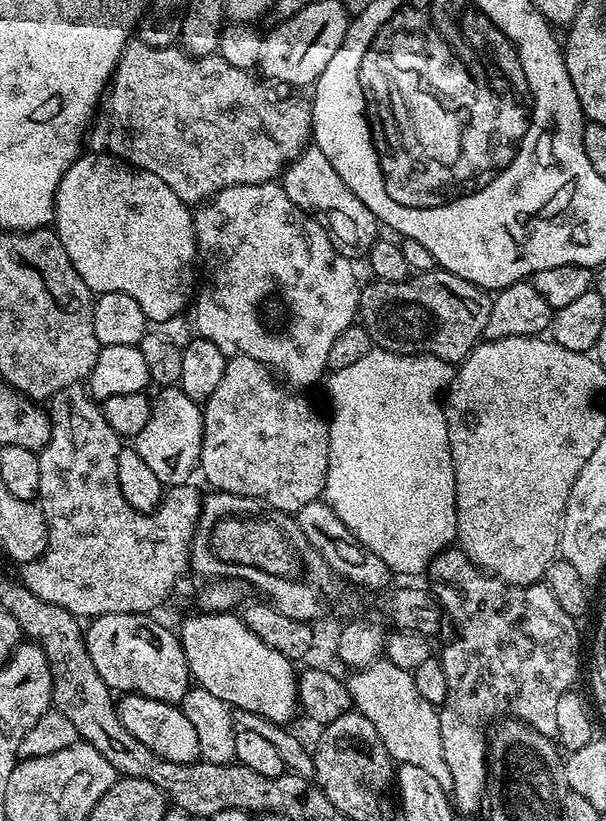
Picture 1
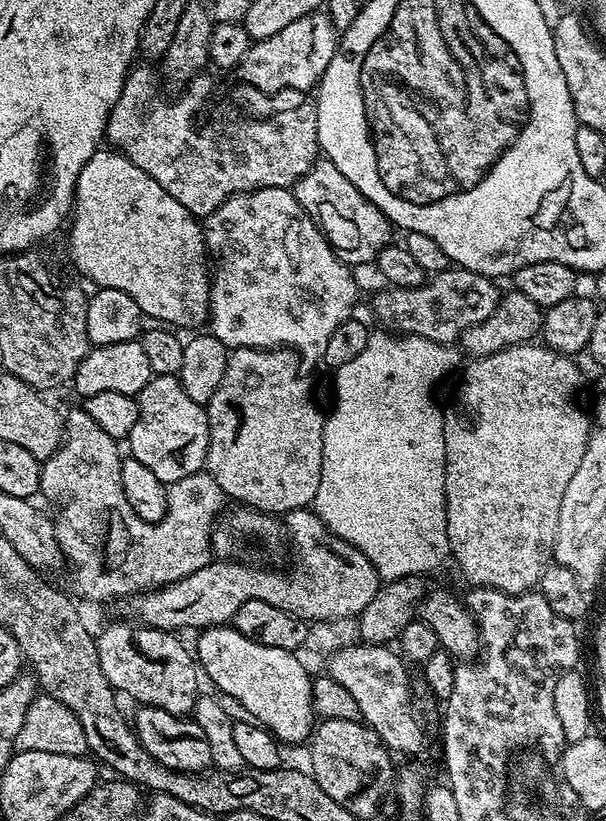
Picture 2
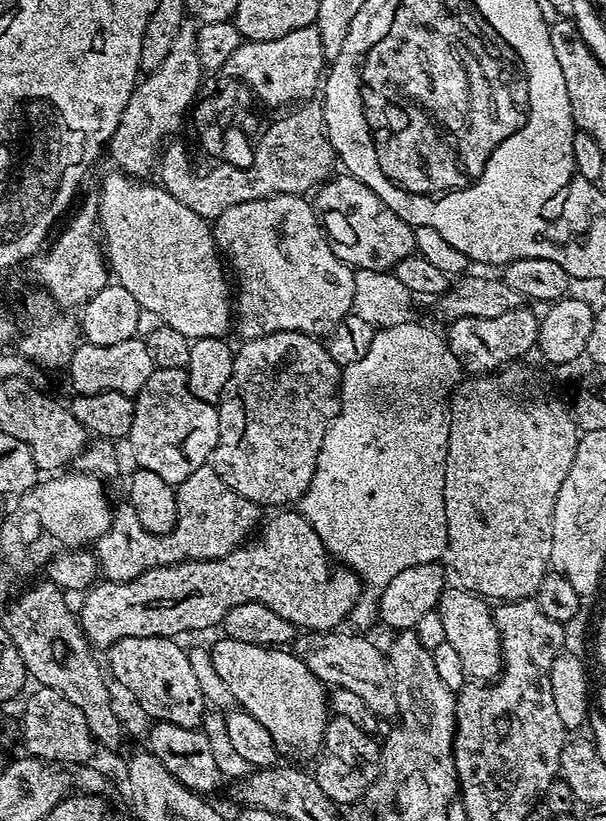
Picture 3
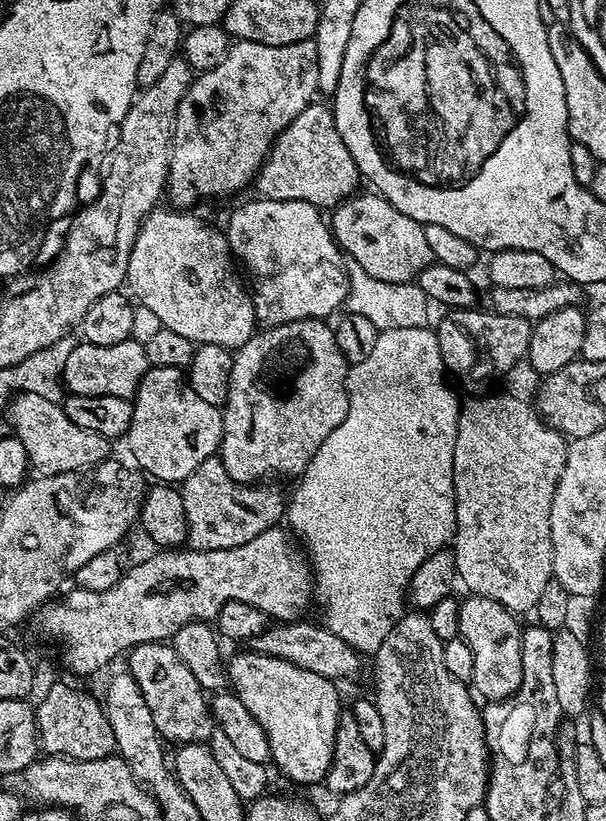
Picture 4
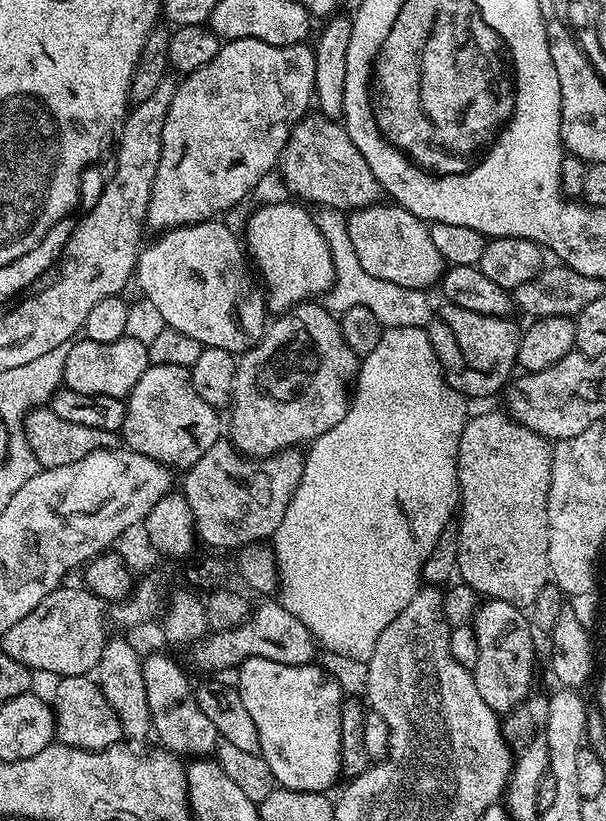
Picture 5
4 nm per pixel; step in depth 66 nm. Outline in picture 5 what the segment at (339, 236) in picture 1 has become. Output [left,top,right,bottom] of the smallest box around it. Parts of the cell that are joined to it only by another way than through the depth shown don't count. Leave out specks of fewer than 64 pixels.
[347,202,446,290]

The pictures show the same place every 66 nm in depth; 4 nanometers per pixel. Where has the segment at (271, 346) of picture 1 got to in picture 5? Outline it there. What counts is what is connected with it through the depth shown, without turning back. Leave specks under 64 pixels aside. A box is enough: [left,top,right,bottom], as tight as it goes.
[243,203,336,314]

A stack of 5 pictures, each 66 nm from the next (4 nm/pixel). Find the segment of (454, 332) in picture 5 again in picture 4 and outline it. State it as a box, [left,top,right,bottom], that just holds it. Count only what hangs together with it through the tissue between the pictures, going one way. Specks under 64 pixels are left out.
[434,308,533,384]

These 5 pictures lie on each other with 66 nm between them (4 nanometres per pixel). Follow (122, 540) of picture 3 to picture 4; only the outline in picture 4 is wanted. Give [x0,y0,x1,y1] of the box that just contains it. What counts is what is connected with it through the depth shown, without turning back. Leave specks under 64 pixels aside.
[180,455,286,550]

